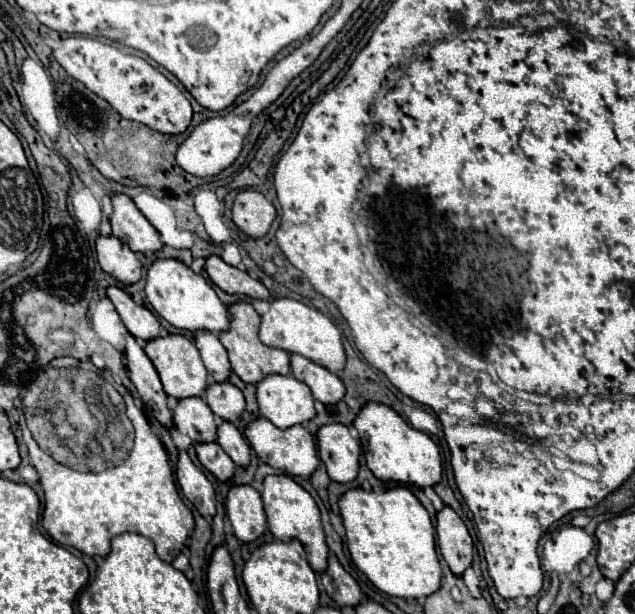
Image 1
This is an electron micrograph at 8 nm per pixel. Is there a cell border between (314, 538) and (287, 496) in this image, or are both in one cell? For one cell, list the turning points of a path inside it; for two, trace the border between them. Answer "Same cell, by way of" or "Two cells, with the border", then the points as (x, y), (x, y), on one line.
Same cell, by way of (316, 538), (304, 498)

